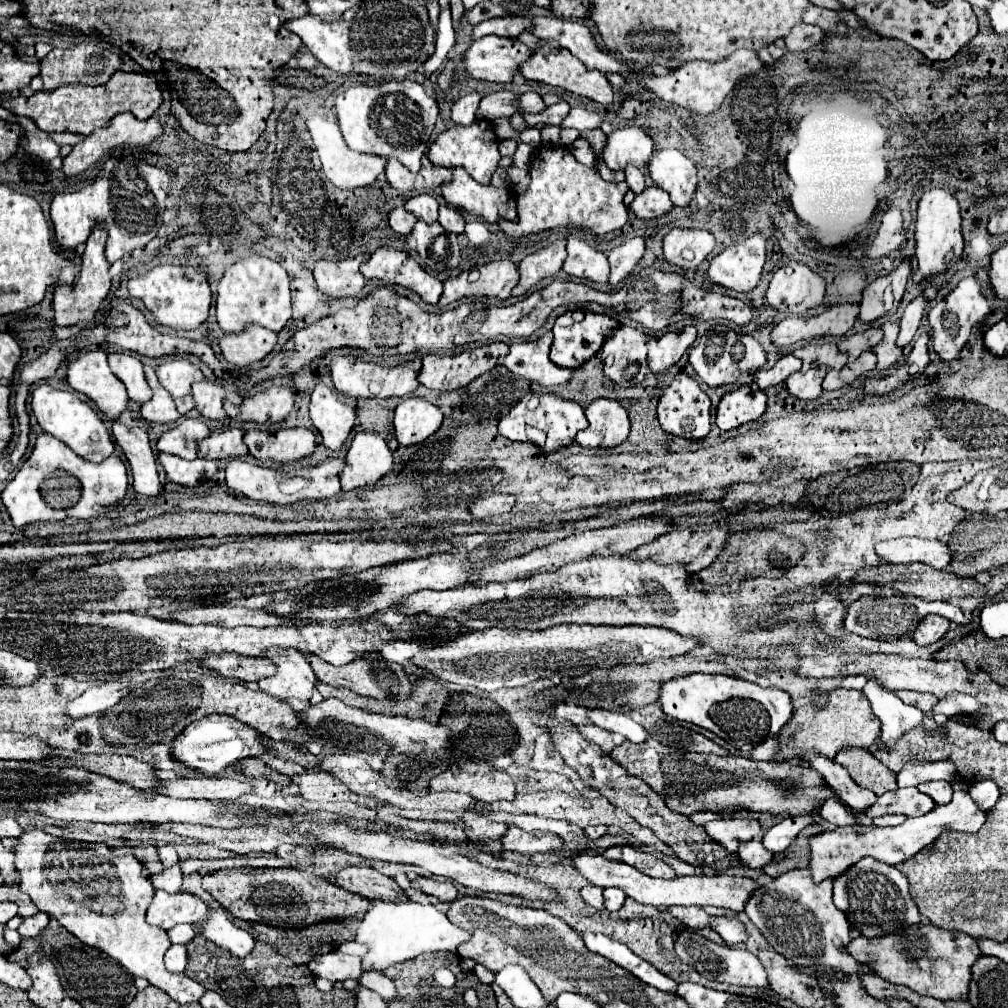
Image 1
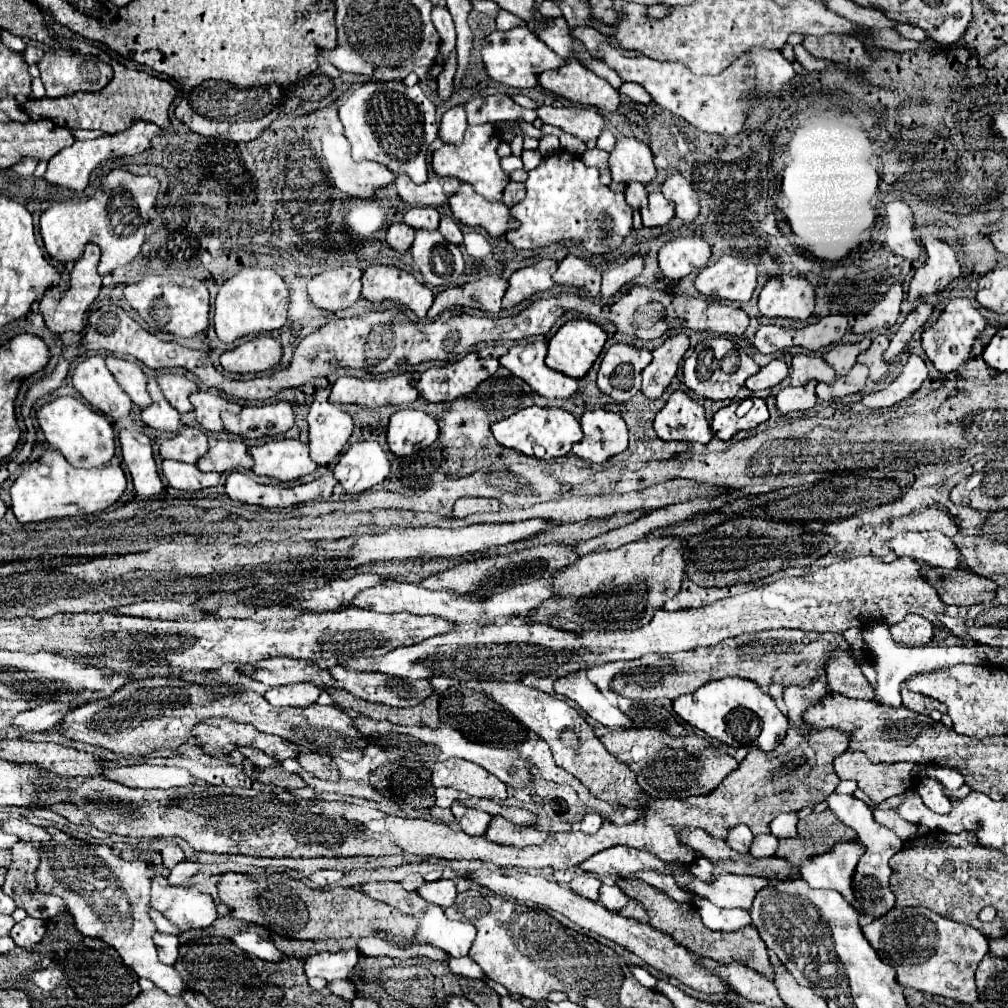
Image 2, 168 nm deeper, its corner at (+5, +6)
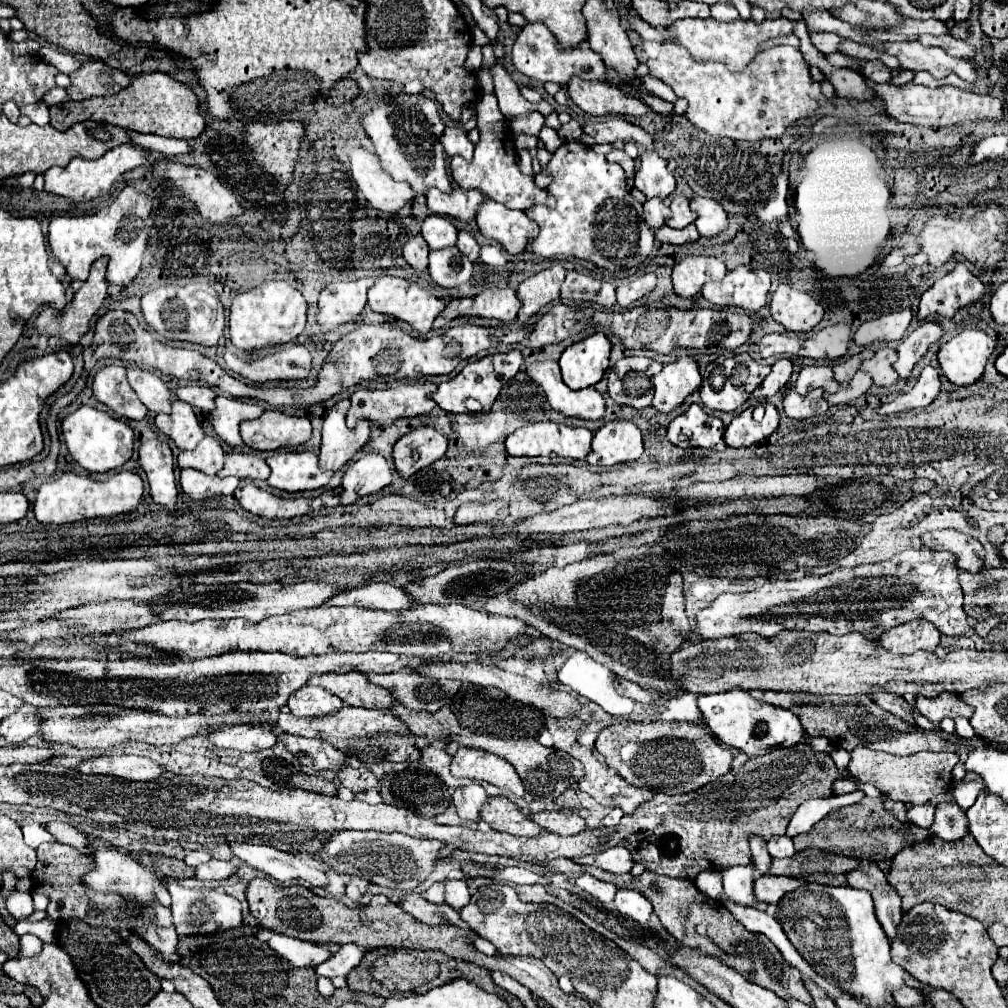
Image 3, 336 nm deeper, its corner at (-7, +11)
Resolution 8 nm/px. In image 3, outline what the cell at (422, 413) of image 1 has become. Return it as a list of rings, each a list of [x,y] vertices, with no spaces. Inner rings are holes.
[[[418,427],[404,435],[392,451],[394,467],[404,477],[410,479],[420,469],[442,459],[448,447],[448,439],[434,427]]]

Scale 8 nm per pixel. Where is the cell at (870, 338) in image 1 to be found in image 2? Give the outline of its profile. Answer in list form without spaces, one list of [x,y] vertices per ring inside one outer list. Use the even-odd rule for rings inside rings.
[[[864,336],[860,342],[856,344],[844,344],[844,342],[838,342],[838,344],[832,344],[826,352],[824,352],[824,360],[828,360],[828,364],[836,368],[836,374],[838,376],[844,376],[852,364],[856,362],[858,354],[864,352],[868,346],[872,344],[872,338],[870,336]]]

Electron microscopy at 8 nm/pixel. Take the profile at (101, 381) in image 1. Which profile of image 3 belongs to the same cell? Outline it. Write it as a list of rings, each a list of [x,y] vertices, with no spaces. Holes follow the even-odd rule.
[[[108,365],[98,371],[94,377],[94,397],[104,403],[108,409],[118,413],[120,417],[140,421],[146,417],[148,409],[144,403],[134,395],[134,389],[128,385],[126,369],[118,365]]]

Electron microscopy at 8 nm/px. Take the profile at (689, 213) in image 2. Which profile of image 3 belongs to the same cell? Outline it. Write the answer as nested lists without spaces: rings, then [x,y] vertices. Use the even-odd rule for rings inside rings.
[[[694,197],[690,201],[692,211],[696,213],[694,225],[698,227],[702,237],[716,237],[728,227],[728,215],[720,203],[714,199],[704,199],[704,197]]]

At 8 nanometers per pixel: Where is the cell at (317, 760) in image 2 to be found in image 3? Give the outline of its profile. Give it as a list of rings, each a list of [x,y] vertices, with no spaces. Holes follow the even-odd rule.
[[[344,767],[342,771],[338,771],[338,779],[344,787],[348,787],[352,793],[362,793],[368,791],[372,787],[378,785],[378,779],[374,777],[374,773],[366,767],[360,769],[352,769],[352,767]]]

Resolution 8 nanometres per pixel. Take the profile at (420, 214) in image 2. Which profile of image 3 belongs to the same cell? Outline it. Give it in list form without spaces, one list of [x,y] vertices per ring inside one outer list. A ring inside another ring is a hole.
[[[430,215],[422,225],[422,237],[426,239],[426,243],[432,251],[456,245],[456,235],[458,235],[456,227],[446,217]]]

